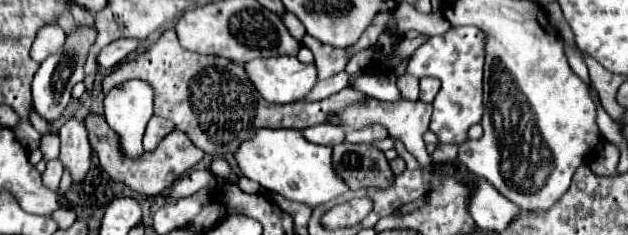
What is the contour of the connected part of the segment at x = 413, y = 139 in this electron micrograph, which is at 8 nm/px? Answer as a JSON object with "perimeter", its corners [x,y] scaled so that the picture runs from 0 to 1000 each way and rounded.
{"perimeter":[[[584,413],[581,430],[572,430],[559,455],[549,455],[543,472],[543,515],[549,540],[556,549],[568,549],[568,540],[581,540],[588,523],[607,523],[616,540],[623,583],[632,583],[645,609],[648,643],[664,677],[664,694],[670,711],[680,711],[680,694],[689,694],[686,660],[677,643],[677,609],[674,609],[674,566],[683,549],[683,498],[686,498],[689,455],[674,438],[674,430],[648,430],[648,421],[635,421],[629,438],[619,430],[604,430],[597,413]]]}

